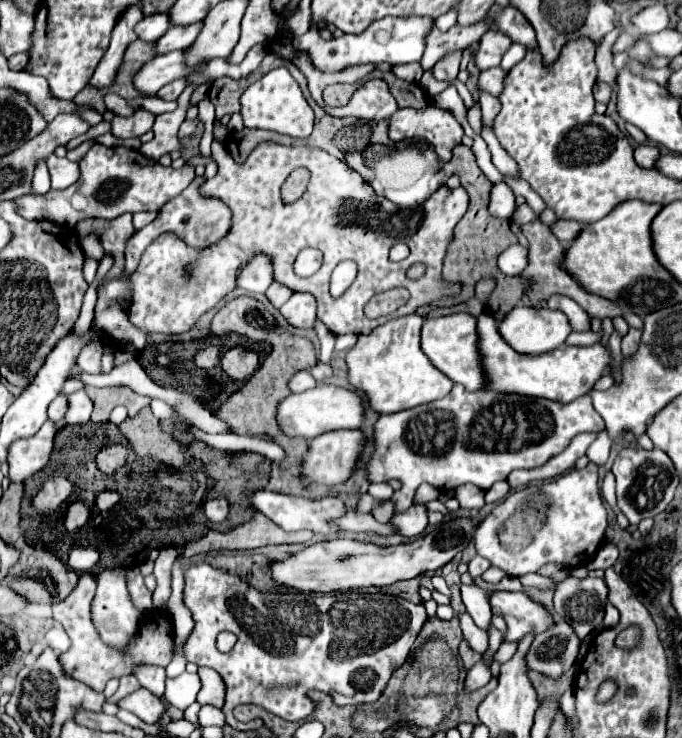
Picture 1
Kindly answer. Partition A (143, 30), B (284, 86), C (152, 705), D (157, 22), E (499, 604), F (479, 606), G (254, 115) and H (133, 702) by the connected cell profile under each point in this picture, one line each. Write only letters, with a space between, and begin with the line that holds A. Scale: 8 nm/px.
A D
B G
C H
E
F

